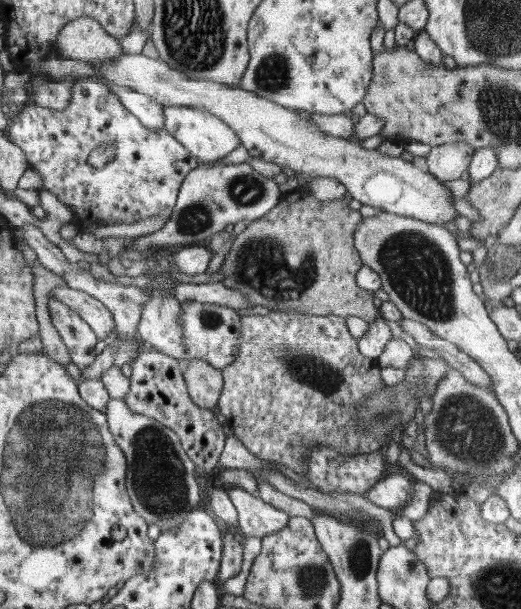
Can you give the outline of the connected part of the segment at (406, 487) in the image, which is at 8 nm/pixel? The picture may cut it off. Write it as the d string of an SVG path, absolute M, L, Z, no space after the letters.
M398 470L382 478L366 492L365 498L377 507L395 512L401 510L411 500L413 483L411 476Z

